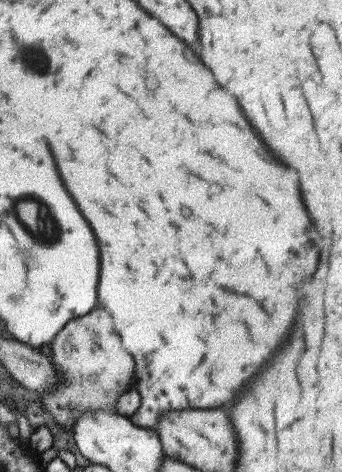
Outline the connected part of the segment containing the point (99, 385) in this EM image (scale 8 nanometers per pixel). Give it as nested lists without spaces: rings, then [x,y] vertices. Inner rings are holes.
[[[97,308],[90,310],[89,313],[80,317],[72,318],[56,335],[49,347],[53,351],[53,355],[49,357],[56,366],[56,371],[60,374],[60,382],[42,392],[43,405],[52,414],[52,420],[63,426],[65,430],[71,430],[76,418],[87,412],[103,412],[117,413],[116,402],[121,394],[135,388],[134,358],[121,346],[121,338],[115,332],[115,326],[111,322],[111,316],[107,314],[107,310]]]

